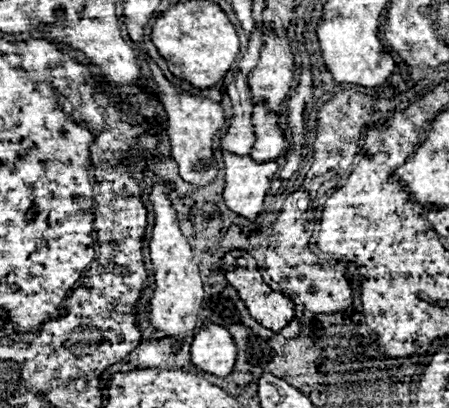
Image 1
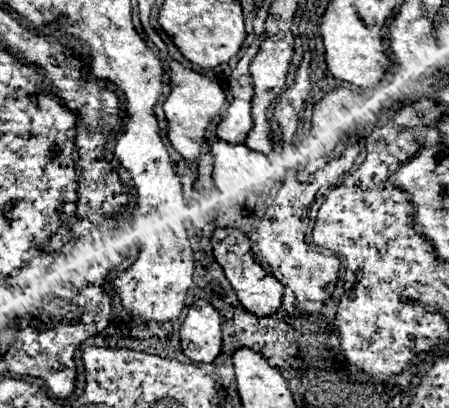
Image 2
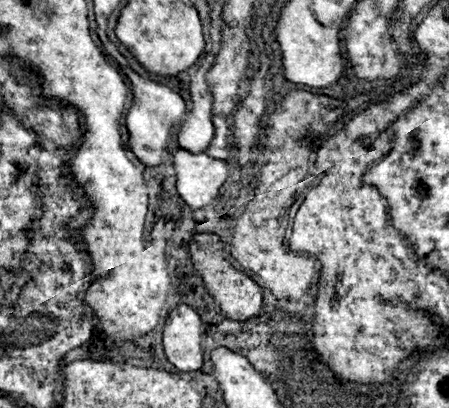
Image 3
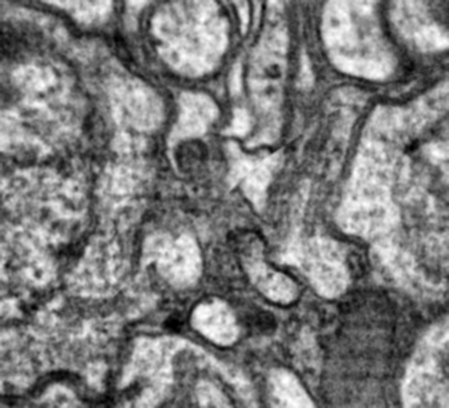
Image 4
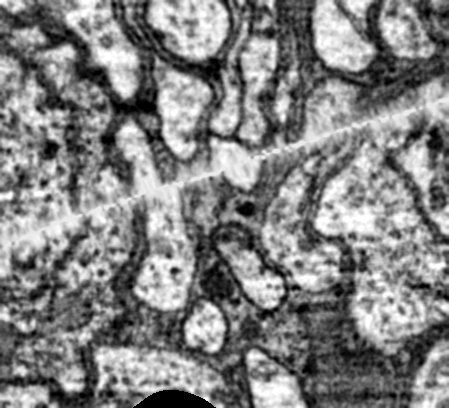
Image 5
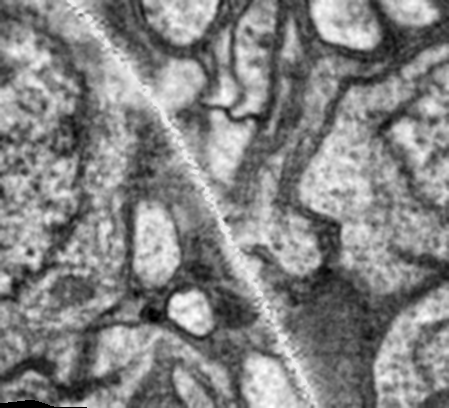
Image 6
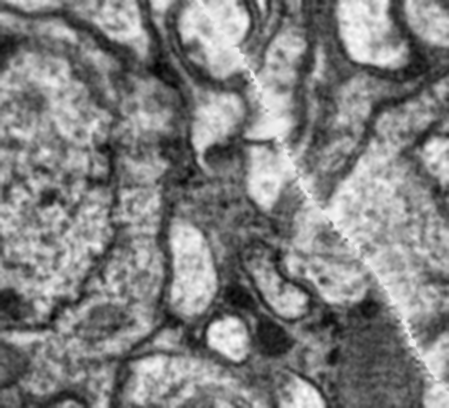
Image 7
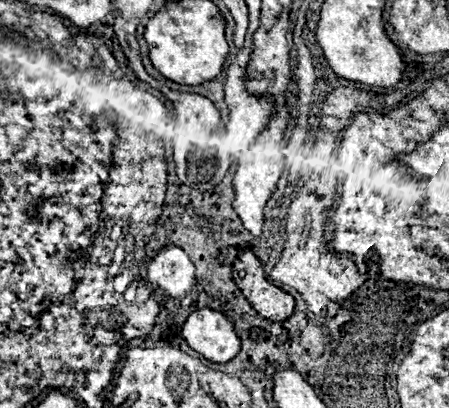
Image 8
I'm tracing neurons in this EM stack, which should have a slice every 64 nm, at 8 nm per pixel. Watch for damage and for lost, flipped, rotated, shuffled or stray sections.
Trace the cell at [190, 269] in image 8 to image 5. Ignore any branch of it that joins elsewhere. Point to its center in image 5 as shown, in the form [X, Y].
[161, 282]

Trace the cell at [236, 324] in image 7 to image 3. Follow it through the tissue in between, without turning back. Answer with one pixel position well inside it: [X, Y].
[182, 335]

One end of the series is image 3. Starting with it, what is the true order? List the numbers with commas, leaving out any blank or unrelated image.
3, 2, 5, 1, 7, 6, 4, 8

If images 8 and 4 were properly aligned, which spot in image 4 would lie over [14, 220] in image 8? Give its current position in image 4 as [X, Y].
[8, 215]

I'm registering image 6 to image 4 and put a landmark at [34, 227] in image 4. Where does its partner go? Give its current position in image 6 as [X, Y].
[27, 205]

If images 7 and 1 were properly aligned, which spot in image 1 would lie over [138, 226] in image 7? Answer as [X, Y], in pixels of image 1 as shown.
[123, 239]

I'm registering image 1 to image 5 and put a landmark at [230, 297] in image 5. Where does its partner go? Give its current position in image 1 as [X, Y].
[235, 321]

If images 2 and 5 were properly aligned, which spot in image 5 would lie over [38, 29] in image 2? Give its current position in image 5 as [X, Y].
[23, 30]

